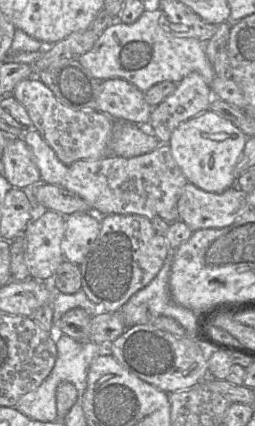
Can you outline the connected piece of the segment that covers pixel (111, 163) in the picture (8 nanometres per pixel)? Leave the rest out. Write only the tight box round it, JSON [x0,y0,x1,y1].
[22,129,188,223]

